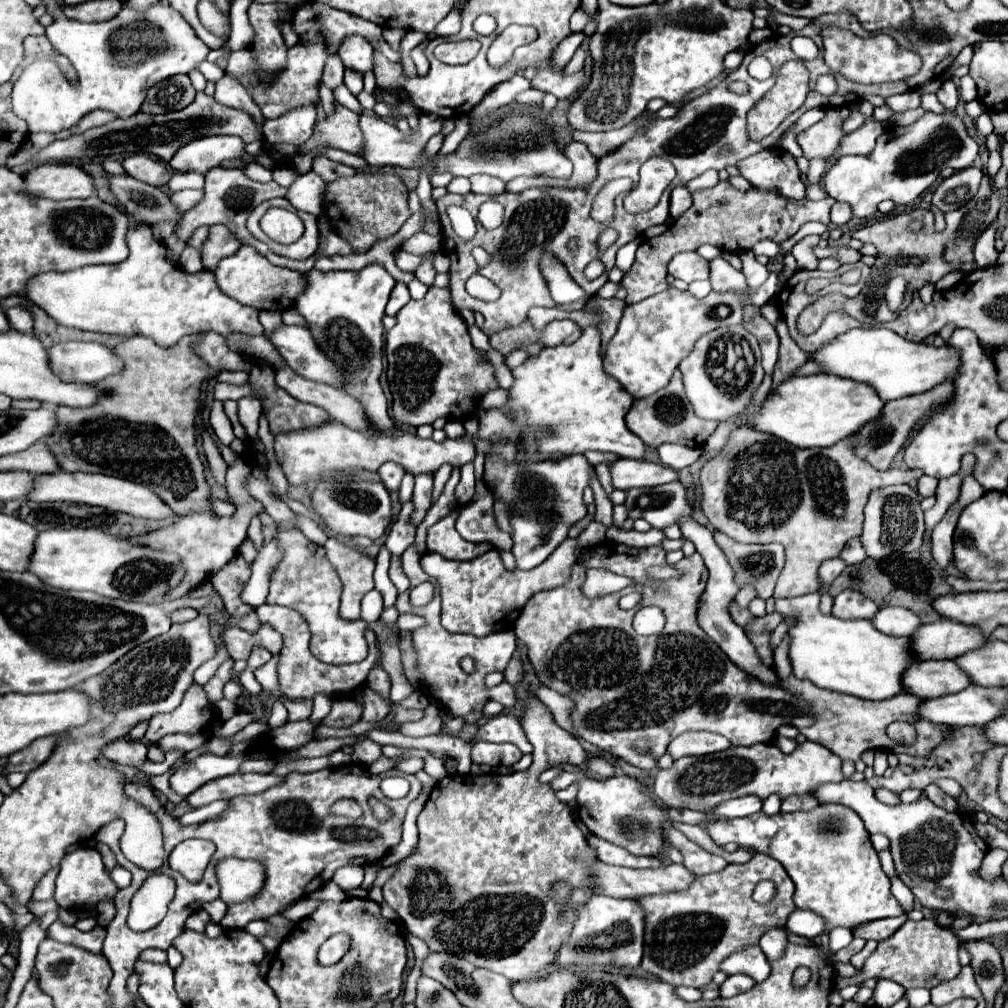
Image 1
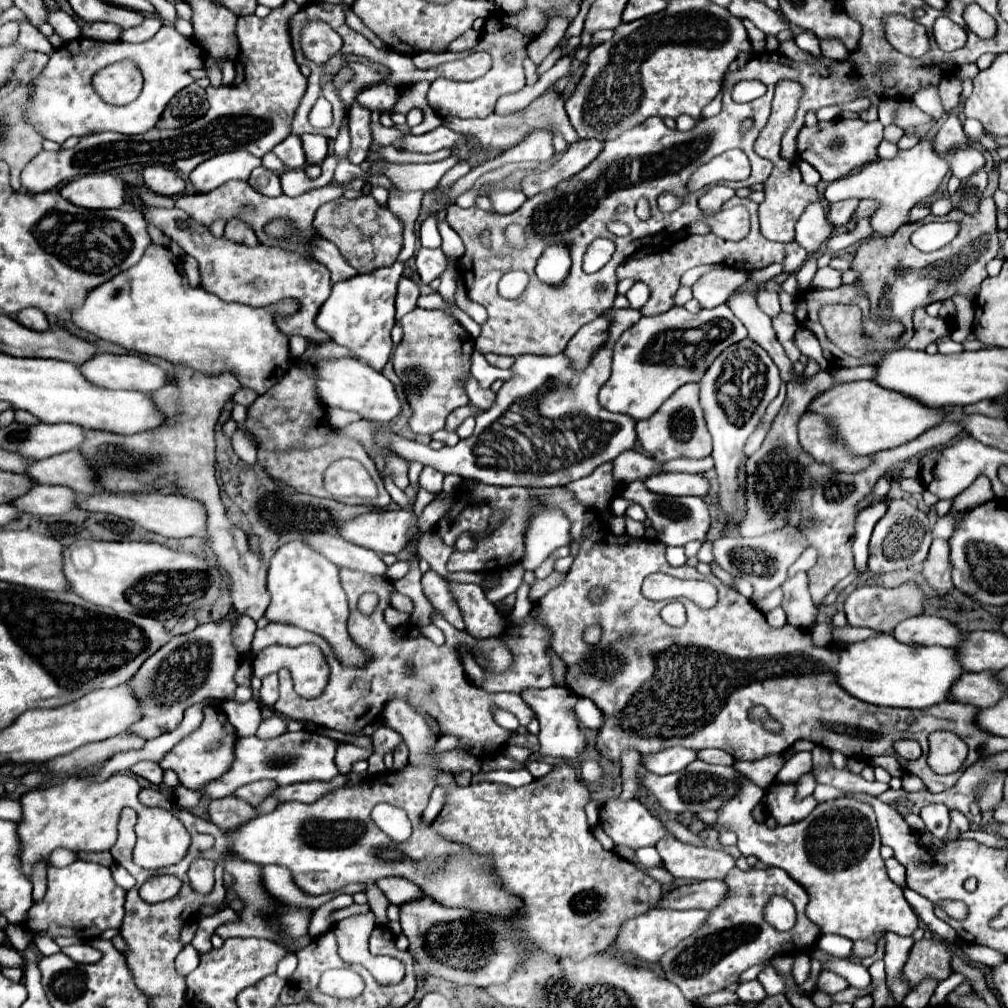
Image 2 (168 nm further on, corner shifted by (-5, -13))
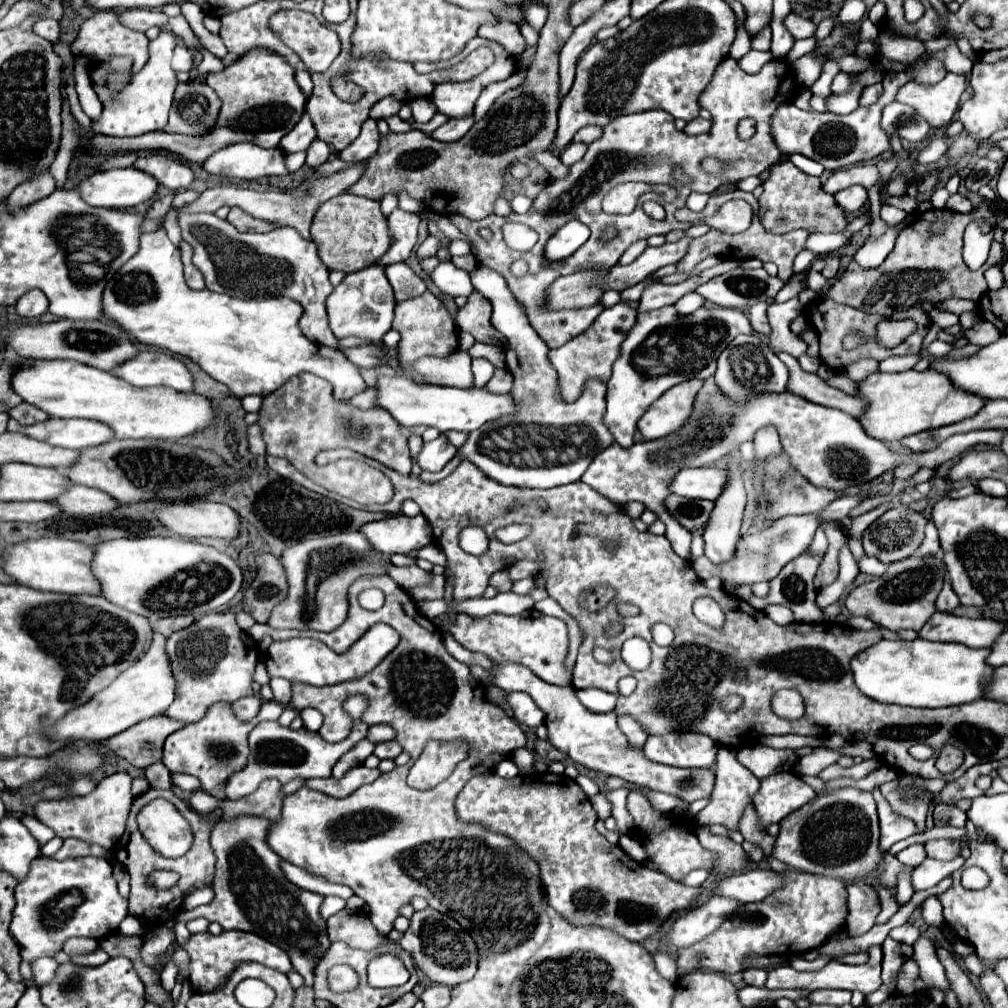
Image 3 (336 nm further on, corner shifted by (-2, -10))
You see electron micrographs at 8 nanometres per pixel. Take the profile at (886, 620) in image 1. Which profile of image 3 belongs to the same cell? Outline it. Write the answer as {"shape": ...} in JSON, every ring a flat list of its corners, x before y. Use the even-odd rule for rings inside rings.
{"shape":[[934,612,918,636,934,642,960,642,970,648,988,648,1000,632,1004,632,1004,624,996,620]]}

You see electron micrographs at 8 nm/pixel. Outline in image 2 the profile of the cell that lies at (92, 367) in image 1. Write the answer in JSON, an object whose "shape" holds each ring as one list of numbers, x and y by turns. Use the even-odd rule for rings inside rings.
{"shape":[[101,353,79,365,79,369,91,383,105,389,135,389,151,393,169,383,169,373,163,367,133,353]]}

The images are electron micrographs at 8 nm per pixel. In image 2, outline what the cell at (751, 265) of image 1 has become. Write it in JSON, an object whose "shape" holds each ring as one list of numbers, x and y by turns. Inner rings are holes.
{"shape":[[761,289,757,293,757,303,761,307,761,311,765,311,769,317,777,317,781,313,781,307,779,307,779,295,775,291,765,291]]}

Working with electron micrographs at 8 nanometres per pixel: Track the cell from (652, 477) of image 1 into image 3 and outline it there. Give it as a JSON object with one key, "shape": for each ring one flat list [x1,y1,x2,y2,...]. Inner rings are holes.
{"shape":[[682,468,668,484,672,494,686,498,716,500,724,488,726,474,718,468]]}

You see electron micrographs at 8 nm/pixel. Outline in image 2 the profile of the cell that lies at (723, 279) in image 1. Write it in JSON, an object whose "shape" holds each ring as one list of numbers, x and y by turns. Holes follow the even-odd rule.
{"shape":[[741,291,741,293,733,295,733,297,727,301,727,305,729,305,731,311,735,313,735,317,739,317,739,319,743,321,743,325,747,327,749,339,753,339,755,343,759,343,759,345,769,353,769,357,775,361,775,365,779,367,781,377,783,377,785,383,789,383,789,381,793,381,793,379,799,379,799,381,805,379,803,375,797,377,797,375,793,373,793,363,791,363,791,359,785,355,781,343,779,343,777,337,775,337,775,331,773,331,773,327,771,327,771,317,767,317,767,315,759,309,759,305,757,305,757,301,755,301,755,297,753,297,751,293]]}

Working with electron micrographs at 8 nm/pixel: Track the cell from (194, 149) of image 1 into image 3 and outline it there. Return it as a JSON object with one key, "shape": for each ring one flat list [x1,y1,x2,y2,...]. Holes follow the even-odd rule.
{"shape":[[248,142,222,148,214,152,202,166,208,174,218,174,224,178,242,178,256,180,260,176,286,176,284,152,264,150]]}

